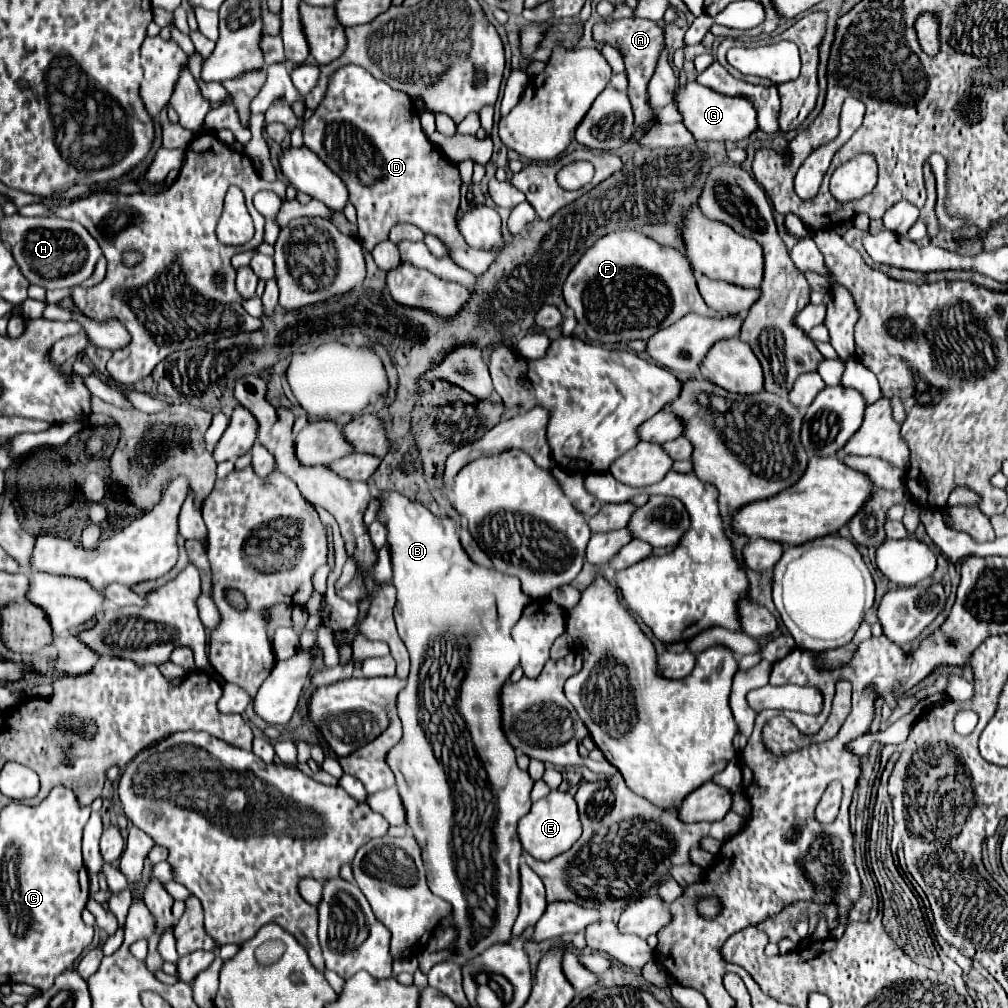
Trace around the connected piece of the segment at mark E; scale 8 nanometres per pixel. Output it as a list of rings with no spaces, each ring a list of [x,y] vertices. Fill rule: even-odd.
[[[554,790],[546,798],[532,804],[532,810],[518,822],[518,836],[522,848],[538,860],[550,860],[562,852],[566,852],[582,834],[582,824],[578,820],[576,800],[568,792]]]

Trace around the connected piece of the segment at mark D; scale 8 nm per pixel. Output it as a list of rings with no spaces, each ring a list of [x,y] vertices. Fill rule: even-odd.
[[[344,66],[332,74],[328,94],[316,112],[306,120],[304,128],[304,144],[318,154],[318,158],[342,178],[350,192],[350,202],[358,210],[358,240],[364,248],[372,250],[378,242],[388,240],[388,232],[392,226],[410,223],[418,226],[424,234],[434,234],[450,248],[448,256],[464,270],[472,274],[482,274],[494,262],[494,254],[474,250],[458,232],[456,214],[460,206],[460,172],[458,168],[438,150],[428,136],[420,128],[418,112],[404,92],[390,88],[386,82],[376,80],[362,66]]]

